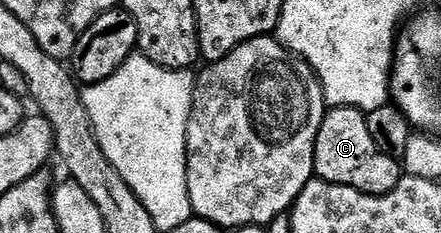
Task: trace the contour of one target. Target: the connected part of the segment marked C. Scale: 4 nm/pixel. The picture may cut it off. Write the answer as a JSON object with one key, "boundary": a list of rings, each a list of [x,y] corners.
{"boundary":[[[331,107],[327,110],[324,121],[320,125],[320,133],[316,137],[314,150],[314,174],[317,178],[329,183],[339,183],[369,195],[387,195],[404,177],[404,168],[395,156],[384,153],[376,145],[372,133],[366,124],[367,112],[357,111],[355,107]]]}

